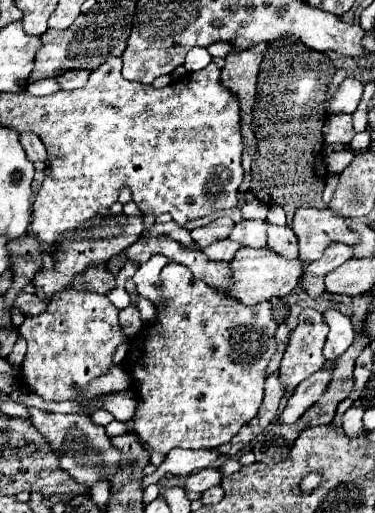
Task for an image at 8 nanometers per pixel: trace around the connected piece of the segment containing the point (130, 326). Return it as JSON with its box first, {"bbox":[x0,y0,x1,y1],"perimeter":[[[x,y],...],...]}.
{"bbox":[120,303,142,335],"perimeter":[[[130,303],[126,309],[120,311],[120,323],[128,331],[128,335],[136,335],[136,333],[142,331],[140,311],[138,311],[138,307],[134,303]]]}

